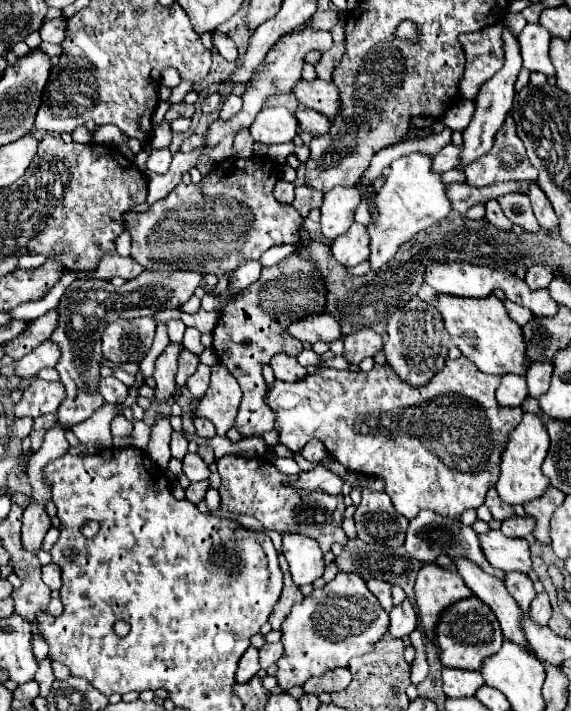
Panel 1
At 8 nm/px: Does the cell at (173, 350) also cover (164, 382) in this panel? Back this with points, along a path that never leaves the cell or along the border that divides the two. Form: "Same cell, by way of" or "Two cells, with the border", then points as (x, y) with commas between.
Same cell, by way of (165, 366)

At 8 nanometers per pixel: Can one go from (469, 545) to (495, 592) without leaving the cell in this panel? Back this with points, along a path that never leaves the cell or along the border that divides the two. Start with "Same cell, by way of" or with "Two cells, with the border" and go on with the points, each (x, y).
Two cells, with the border (454, 560), (458, 557), (465, 557), (467, 560), (473, 561), (478, 565), (483, 572), (489, 573), (491, 576), (496, 577), (496, 579), (504, 582)

